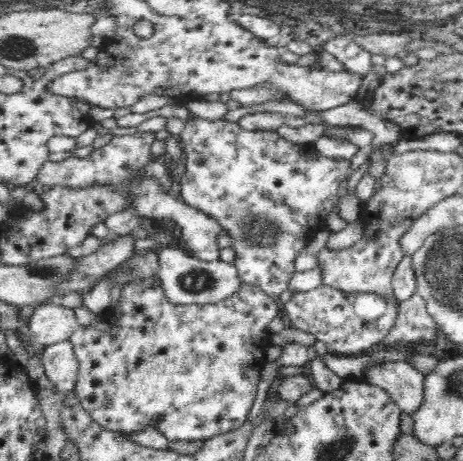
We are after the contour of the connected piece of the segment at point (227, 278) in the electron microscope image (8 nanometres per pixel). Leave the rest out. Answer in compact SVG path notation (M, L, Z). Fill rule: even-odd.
M171 246L163 247L157 253L160 264L157 277L168 301L173 305L219 304L229 300L241 290L242 280L238 277L238 270L230 263L221 260L201 261L187 251L173 249Z

